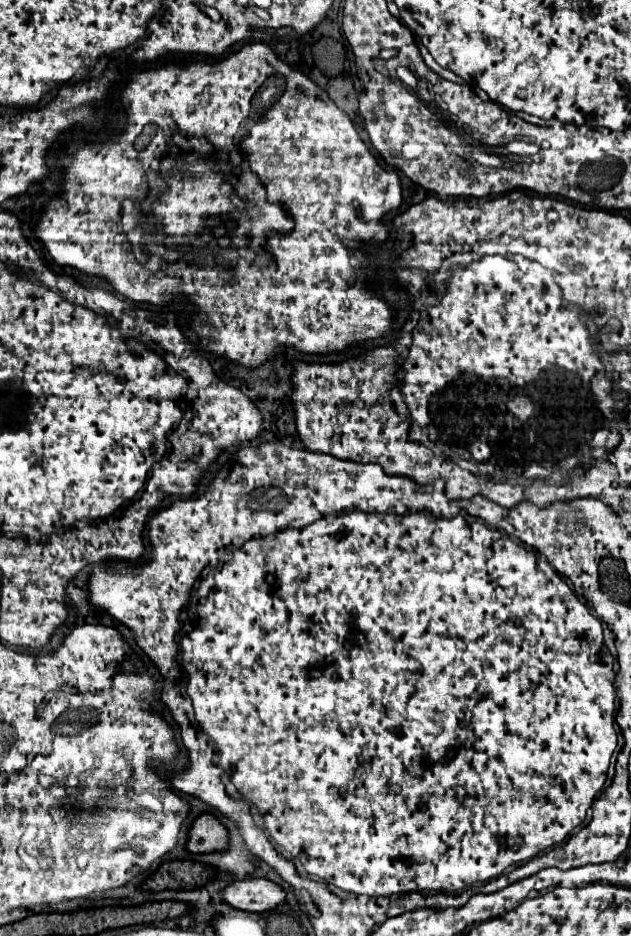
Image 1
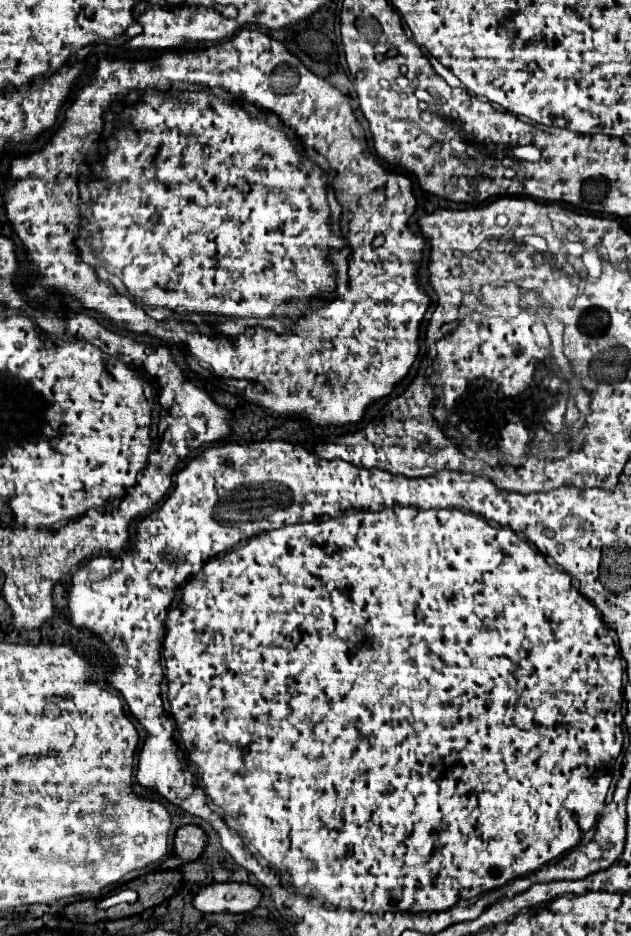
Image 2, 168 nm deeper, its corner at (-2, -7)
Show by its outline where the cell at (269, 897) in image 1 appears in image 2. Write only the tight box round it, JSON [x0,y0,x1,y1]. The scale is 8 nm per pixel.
[194,884,262,914]

